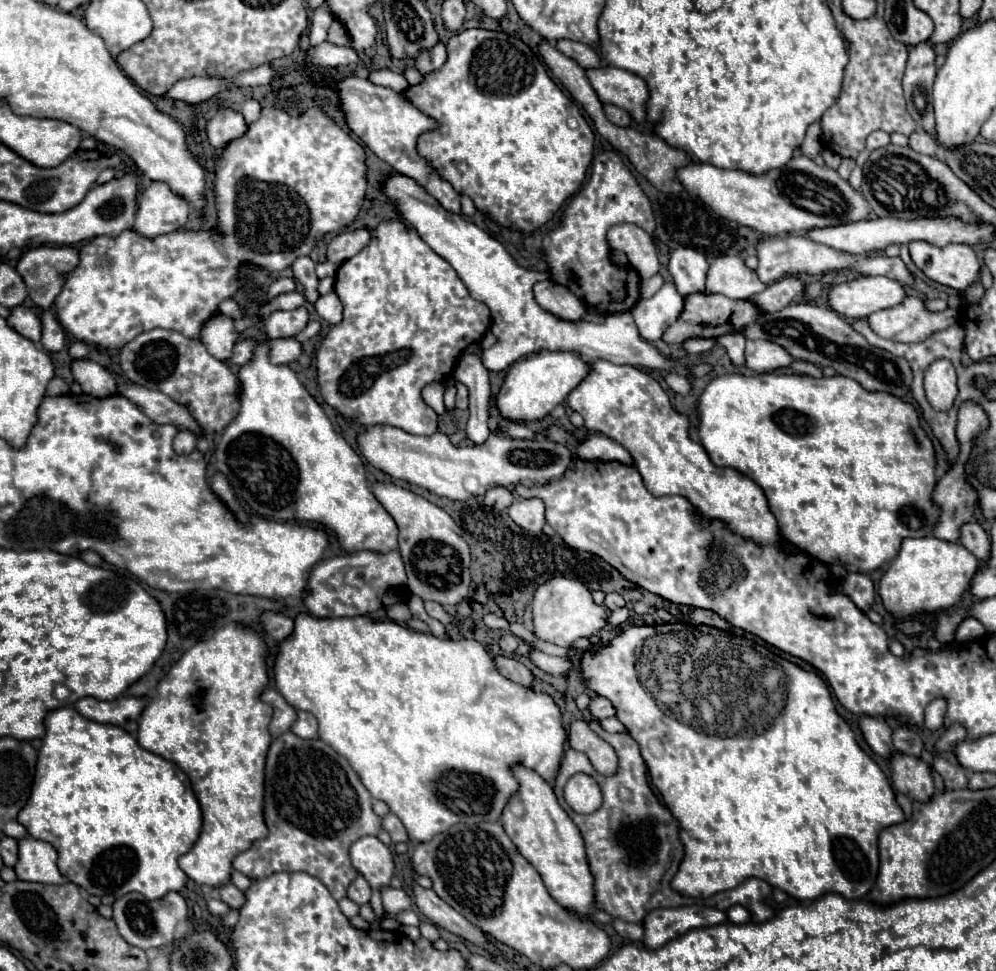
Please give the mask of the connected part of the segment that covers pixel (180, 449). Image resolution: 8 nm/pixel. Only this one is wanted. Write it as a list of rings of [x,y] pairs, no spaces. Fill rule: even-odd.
[[[182,430],[182,432],[176,434],[176,438],[174,438],[174,450],[178,454],[190,454],[194,448],[196,448],[196,436],[192,432]]]

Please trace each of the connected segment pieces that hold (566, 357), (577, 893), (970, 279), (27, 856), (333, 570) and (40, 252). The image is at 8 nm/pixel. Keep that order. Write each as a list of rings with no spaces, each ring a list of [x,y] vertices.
[[[540,352],[510,366],[502,388],[496,394],[500,416],[512,422],[534,422],[546,418],[588,374],[588,362],[574,352]]]
[[[514,764],[510,770],[520,786],[510,796],[500,816],[500,822],[506,834],[516,844],[518,852],[540,872],[546,888],[550,890],[556,902],[560,902],[566,908],[572,908],[582,918],[594,916],[594,920],[602,924],[610,924],[612,916],[592,908],[592,900],[594,900],[592,882],[594,880],[588,870],[588,862],[584,854],[584,840],[576,824],[558,804],[552,786],[540,774],[536,774],[530,768],[524,768],[522,764]]]
[[[912,242],[910,256],[914,264],[934,282],[964,292],[980,278],[980,260],[966,244],[948,244],[944,248],[928,242]]]
[[[26,836],[18,840],[18,864],[16,876],[28,882],[44,882],[44,884],[64,884],[66,878],[58,870],[58,852],[52,844],[44,840],[36,840]]]
[[[356,552],[336,558],[320,560],[304,586],[304,602],[310,614],[320,618],[340,618],[370,614],[382,606],[382,596],[388,588],[404,586],[406,574],[398,552],[376,554],[376,552]]]
[[[38,246],[22,254],[16,270],[24,278],[32,302],[48,310],[78,264],[78,250],[72,246]]]

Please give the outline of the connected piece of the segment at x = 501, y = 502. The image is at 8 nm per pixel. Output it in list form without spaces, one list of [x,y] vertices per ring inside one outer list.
[[[496,486],[496,488],[490,488],[488,492],[486,492],[486,496],[484,496],[484,502],[488,504],[488,506],[494,506],[496,510],[504,510],[504,508],[508,508],[512,502],[514,502],[514,492],[512,490],[508,490],[508,488],[504,488],[504,486]]]

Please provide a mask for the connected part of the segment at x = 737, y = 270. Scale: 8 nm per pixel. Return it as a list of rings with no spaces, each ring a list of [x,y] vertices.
[[[720,256],[710,264],[706,294],[722,294],[732,300],[746,300],[764,288],[766,284],[758,280],[756,272],[736,256]]]

